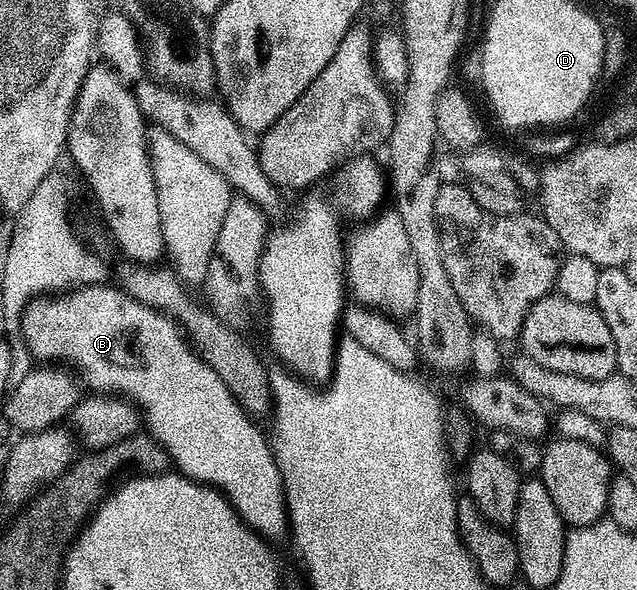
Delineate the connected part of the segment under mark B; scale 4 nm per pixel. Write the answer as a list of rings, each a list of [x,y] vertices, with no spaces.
[[[100,283],[98,285],[80,285],[79,288],[64,292],[62,295],[47,295],[42,299],[36,299],[27,306],[27,310],[21,318],[21,338],[22,344],[25,346],[32,358],[39,363],[62,363],[64,366],[71,367],[75,364],[76,372],[81,378],[82,384],[87,385],[88,390],[94,391],[99,395],[118,395],[127,398],[128,401],[139,406],[142,416],[145,418],[145,429],[150,436],[156,441],[161,442],[165,447],[165,451],[171,457],[174,468],[180,473],[184,473],[187,477],[192,477],[194,481],[199,481],[203,485],[209,485],[213,489],[219,490],[220,493],[226,495],[231,504],[234,505],[239,516],[247,522],[249,528],[254,529],[260,537],[264,539],[272,539],[271,537],[279,537],[288,532],[289,522],[287,519],[287,495],[283,492],[283,480],[279,474],[279,468],[275,462],[275,455],[271,452],[271,443],[266,432],[263,433],[254,425],[252,414],[248,413],[239,405],[239,401],[229,391],[229,387],[225,387],[225,383],[221,383],[221,375],[217,375],[217,371],[213,371],[213,367],[209,367],[199,358],[198,353],[191,348],[186,336],[181,332],[180,326],[176,324],[167,314],[159,312],[158,309],[152,309],[149,305],[143,305],[136,297],[130,297],[129,294],[123,292],[122,289],[114,284]]]

